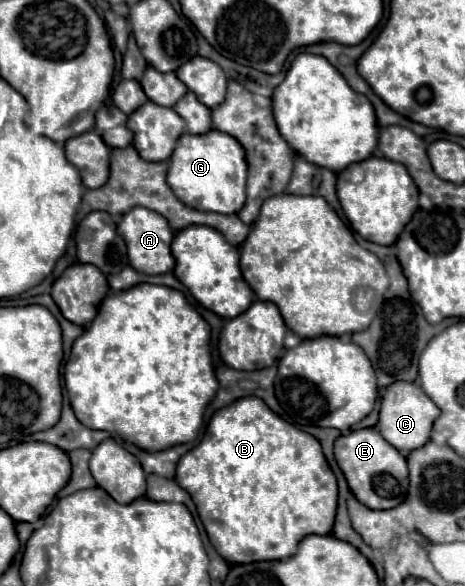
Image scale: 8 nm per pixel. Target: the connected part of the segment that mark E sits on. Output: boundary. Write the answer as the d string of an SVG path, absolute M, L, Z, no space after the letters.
M377 428L353 430L351 434L343 434L335 442L335 460L343 470L347 484L355 498L371 510L389 510L399 506L409 488L409 470L405 456L387 444Z

